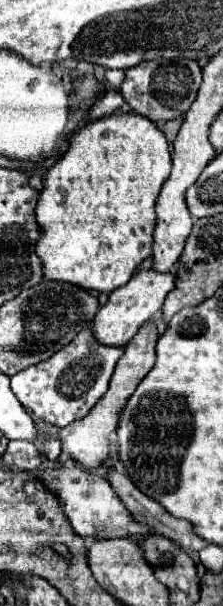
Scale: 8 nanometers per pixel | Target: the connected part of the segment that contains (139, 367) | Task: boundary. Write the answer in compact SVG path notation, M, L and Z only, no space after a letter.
M153 320L145 322L139 328L139 332L135 334L135 338L125 346L125 354L119 358L119 362L115 366L113 378L109 382L109 390L99 398L99 402L93 406L93 410L85 418L59 430L59 440L63 444L63 452L59 456L61 466L65 466L65 468L79 466L81 470L87 470L87 472L97 472L99 468L105 466L105 462L109 460L109 452L111 452L111 440L115 438L115 432L119 426L119 416L123 414L125 402L131 398L131 394L135 392L135 388L143 380L143 376L155 366L157 338L159 338L159 330L153 324Z

